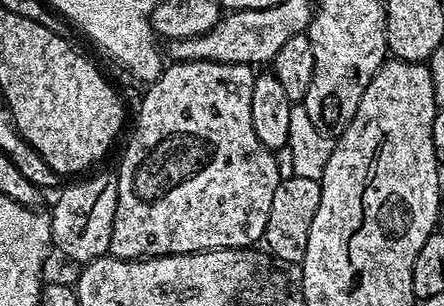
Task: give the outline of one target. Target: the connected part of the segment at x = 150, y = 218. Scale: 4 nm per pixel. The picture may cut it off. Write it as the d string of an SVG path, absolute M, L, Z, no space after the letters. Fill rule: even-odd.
M219 61L171 62L163 72L155 77L155 83L146 89L143 101L139 104L139 113L135 116L135 129L131 132L131 141L123 152L123 161L117 167L119 189L117 190L117 214L113 214L113 238L110 255L122 260L142 260L152 256L176 256L190 252L211 252L214 248L250 249L250 244L260 243L269 222L269 208L272 205L273 192L281 179L276 153L264 146L253 130L253 82L256 69L250 64L222 64Z

